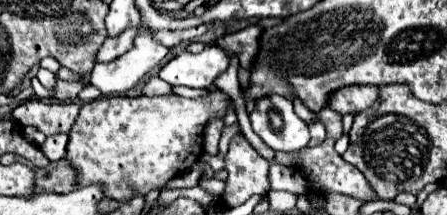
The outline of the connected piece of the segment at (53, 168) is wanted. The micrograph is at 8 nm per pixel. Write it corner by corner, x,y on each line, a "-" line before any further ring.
68,159
48,163
48,167
44,167
44,169
38,167
34,171
36,171
36,189
38,191
70,193
76,189
78,177
76,177
76,171

